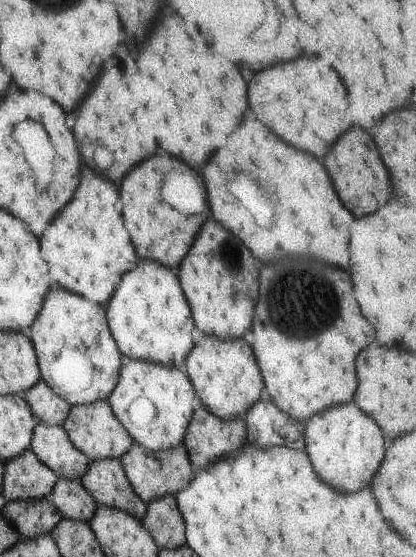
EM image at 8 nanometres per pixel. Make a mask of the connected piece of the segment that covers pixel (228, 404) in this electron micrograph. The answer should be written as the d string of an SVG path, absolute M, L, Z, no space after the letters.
M194 329L194 347L184 358L186 375L197 398L210 413L222 419L243 417L259 399L263 381L255 362L250 338L219 340Z

